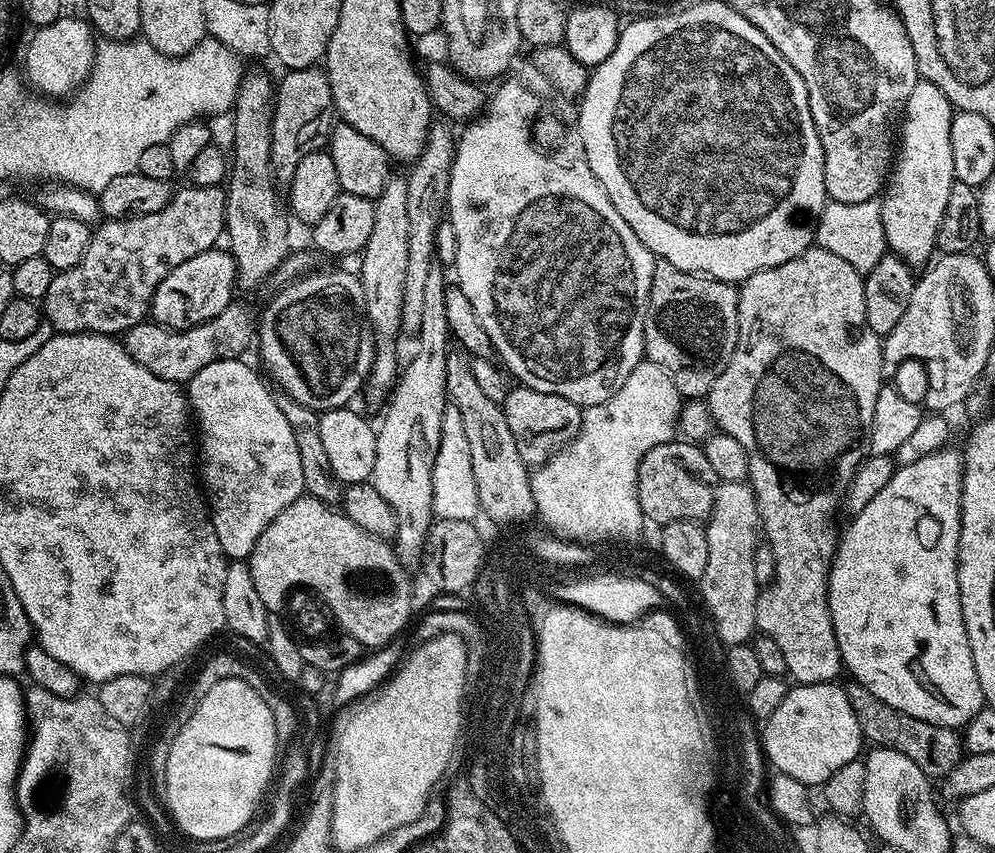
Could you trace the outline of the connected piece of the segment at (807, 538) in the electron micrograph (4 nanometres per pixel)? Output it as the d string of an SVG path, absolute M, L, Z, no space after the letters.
M819 246L807 248L782 266L758 270L739 290L738 342L726 370L714 378L706 405L715 427L738 438L746 450L747 483L756 495L762 532L776 559L772 585L756 599L757 629L778 642L786 657L787 675L796 684L827 684L842 672L828 605L828 575L838 543L838 527L832 519L841 511L850 482L866 455L874 402L885 383L882 337L866 322L864 276L850 262Z

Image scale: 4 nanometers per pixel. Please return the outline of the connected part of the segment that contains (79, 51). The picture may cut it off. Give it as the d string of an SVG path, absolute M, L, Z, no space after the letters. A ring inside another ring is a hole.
M61 15L59 20L36 28L33 31L32 41L24 52L23 75L27 83L31 87L33 84L37 88L33 88L37 93L48 98L71 97L92 73L92 63L96 61L97 41L92 40L94 32L89 21L84 18L75 20L68 15Z

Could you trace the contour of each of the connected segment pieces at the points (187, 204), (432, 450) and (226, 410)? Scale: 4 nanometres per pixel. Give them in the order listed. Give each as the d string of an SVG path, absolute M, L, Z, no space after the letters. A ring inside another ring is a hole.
M187 187L181 192L180 189L173 191L171 202L162 210L152 214L132 215L124 219L105 219L93 231L86 246L86 254L82 254L82 262L78 262L78 266L70 266L70 270L65 272L56 272L51 277L49 289L42 299L42 316L47 327L48 324L52 327L53 333L93 332L99 336L119 337L134 326L145 323L156 288L164 281L166 274L174 270L174 266L182 266L182 262L190 262L194 254L202 254L221 243L226 232L225 189Z
M433 262L430 266L430 274L425 279L425 289L422 290L422 326L416 340L416 353L409 364L403 365L398 379L390 393L390 399L383 409L384 421L376 428L376 457L374 458L374 470L370 483L386 502L390 502L390 510L394 510L394 518L398 522L398 530L394 547L396 557L406 566L419 565L424 554L424 543L428 540L428 532L434 523L432 510L432 467L436 451L440 445L440 434L444 409L449 403L446 390L446 362L450 348L450 333L446 322L446 294L444 289L445 265Z
M237 358L210 362L210 366L198 370L198 374L186 384L190 412L198 429L198 472L202 477L202 488L206 493L214 534L218 534L218 546L222 546L225 557L232 562L247 561L262 530L266 530L266 526L270 526L290 502L305 495L298 442L294 442L294 433L290 431L282 410L278 410L273 389L246 361Z

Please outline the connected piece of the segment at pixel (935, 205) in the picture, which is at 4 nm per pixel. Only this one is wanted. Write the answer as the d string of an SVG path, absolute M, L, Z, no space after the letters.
M920 80L906 102L898 128L898 151L880 200L882 230L886 230L889 249L913 266L927 265L933 259L932 252L937 251L938 226L950 199L950 186L956 179L954 154L950 154L953 115L946 94L934 82Z

